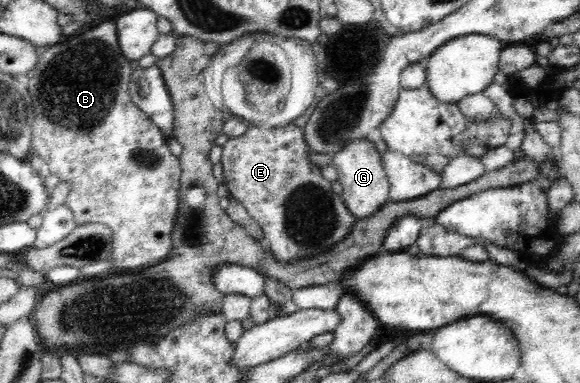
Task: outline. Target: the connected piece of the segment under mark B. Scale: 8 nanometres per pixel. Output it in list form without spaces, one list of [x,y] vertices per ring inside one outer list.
[[[114,21],[102,22],[66,37],[64,44],[47,47],[27,84],[35,114],[31,153],[39,155],[59,180],[71,182],[65,205],[74,213],[76,226],[100,223],[112,228],[111,274],[150,267],[170,256],[181,179],[179,158],[170,152],[162,131],[132,102],[129,82],[133,70],[130,60],[124,58],[117,34]]]

